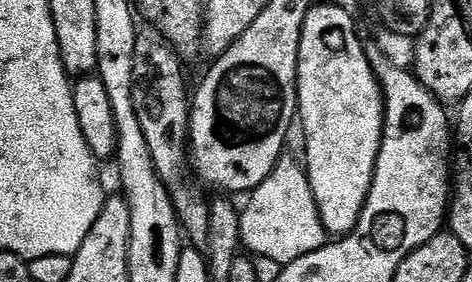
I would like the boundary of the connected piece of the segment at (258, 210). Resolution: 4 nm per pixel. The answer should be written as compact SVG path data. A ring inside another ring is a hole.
M289 154L283 155L276 166L249 193L246 209L241 209L238 222L238 238L241 247L255 257L263 256L277 266L285 266L304 258L317 248L325 248L328 243L328 233L321 223L312 220L312 197L310 194L310 179L306 177L305 167L298 164Z

